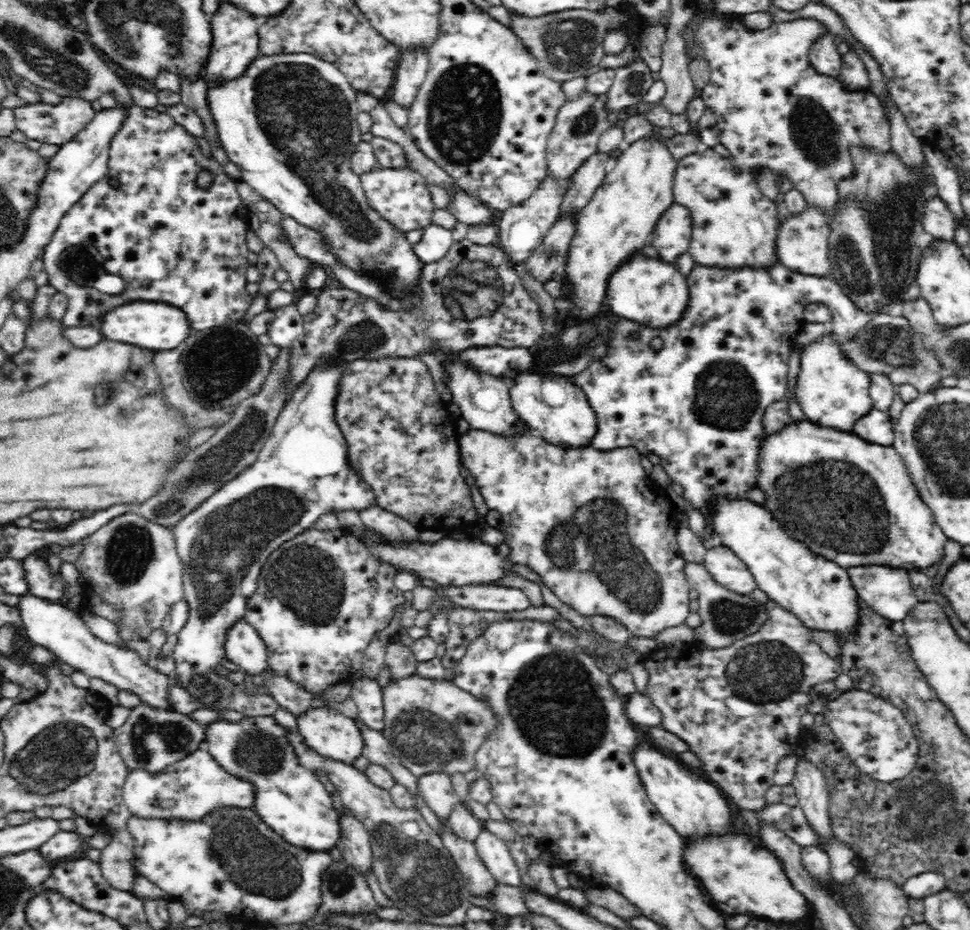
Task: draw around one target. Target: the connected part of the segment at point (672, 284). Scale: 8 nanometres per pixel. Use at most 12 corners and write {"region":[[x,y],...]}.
{"region":[[634,251],[606,281],[616,317],[653,327],[678,318],[687,280]]}

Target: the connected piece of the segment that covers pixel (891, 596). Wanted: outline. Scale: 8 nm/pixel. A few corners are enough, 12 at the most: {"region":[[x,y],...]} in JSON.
{"region":[[904,567],[848,568],[856,594],[904,621],[919,601]]}

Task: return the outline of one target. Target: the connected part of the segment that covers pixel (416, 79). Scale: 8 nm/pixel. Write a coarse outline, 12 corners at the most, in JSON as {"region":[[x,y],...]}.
{"region":[[404,50],[387,96],[409,111],[429,69],[428,55]]}

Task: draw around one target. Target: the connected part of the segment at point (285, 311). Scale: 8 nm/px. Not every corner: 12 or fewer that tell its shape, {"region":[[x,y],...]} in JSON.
{"region":[[293,302],[276,309],[267,334],[290,347],[303,333],[303,316]]}

